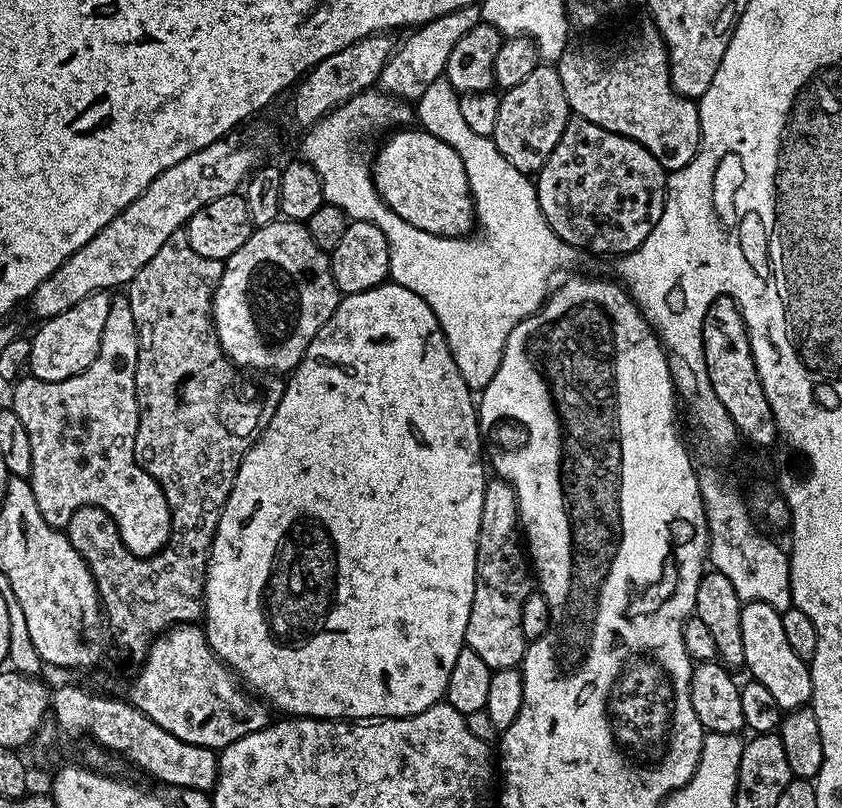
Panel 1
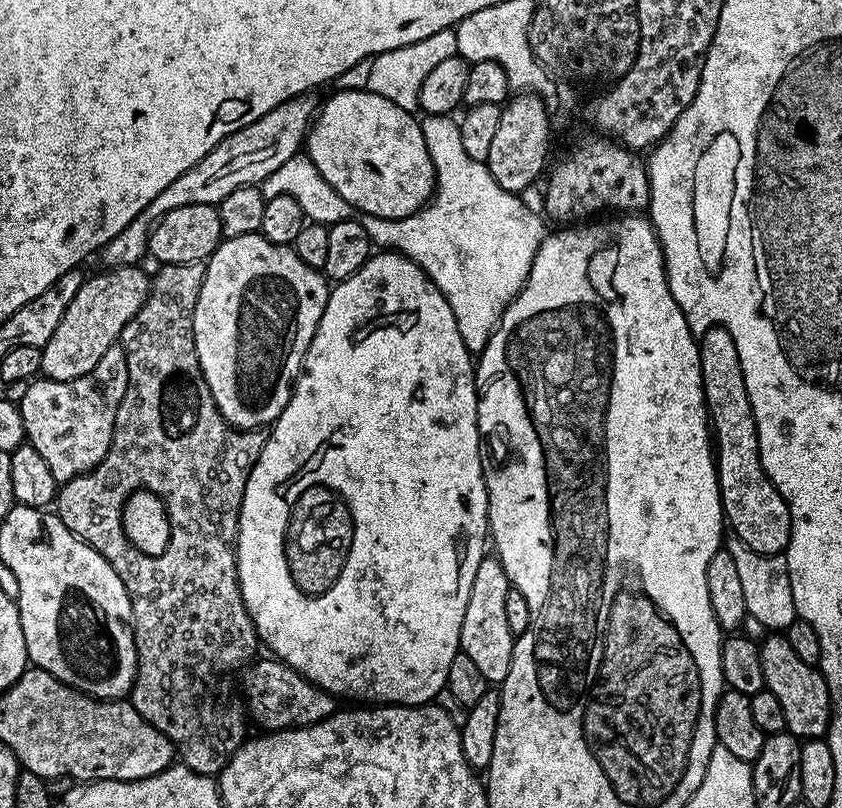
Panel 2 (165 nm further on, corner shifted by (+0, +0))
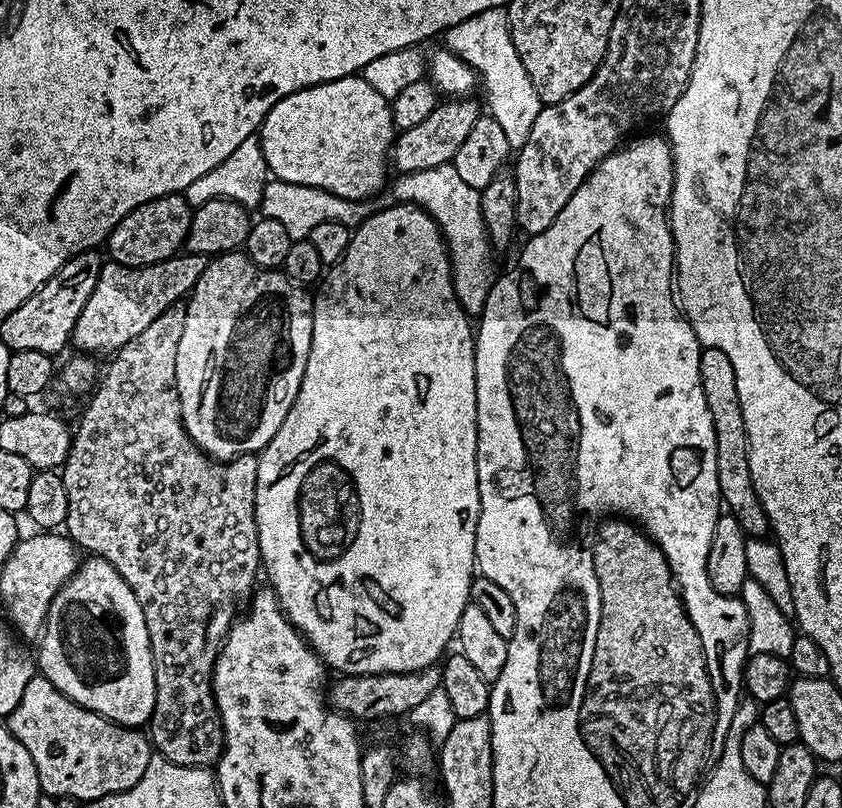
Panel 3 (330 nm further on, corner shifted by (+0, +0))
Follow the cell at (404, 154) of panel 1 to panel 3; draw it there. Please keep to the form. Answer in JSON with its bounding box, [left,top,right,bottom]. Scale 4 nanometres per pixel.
[258,74,397,202]

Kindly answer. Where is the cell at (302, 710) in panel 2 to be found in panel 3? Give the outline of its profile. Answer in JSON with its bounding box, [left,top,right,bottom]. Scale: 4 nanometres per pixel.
[326,666,440,720]

